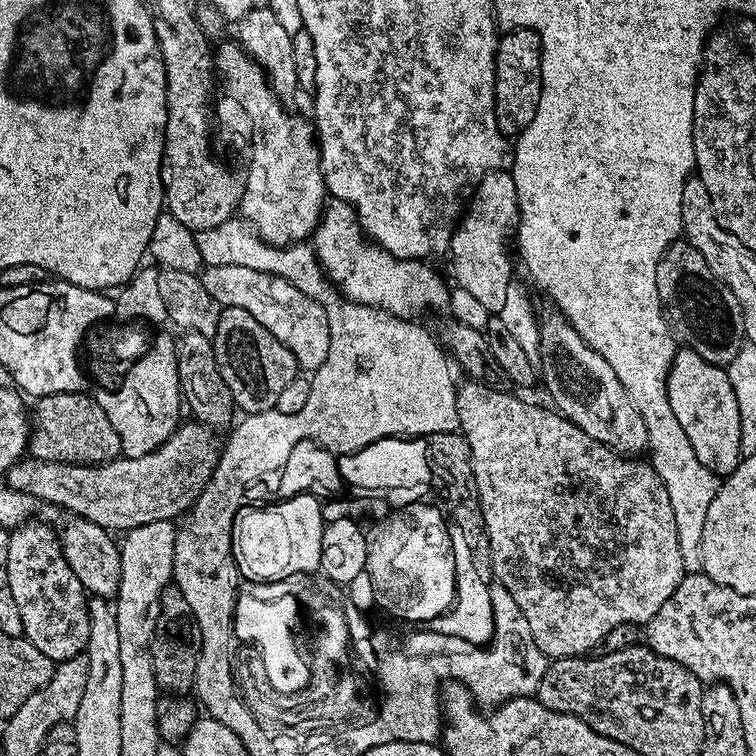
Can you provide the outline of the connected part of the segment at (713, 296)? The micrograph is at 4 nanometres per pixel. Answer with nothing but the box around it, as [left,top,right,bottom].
[656,238,746,366]

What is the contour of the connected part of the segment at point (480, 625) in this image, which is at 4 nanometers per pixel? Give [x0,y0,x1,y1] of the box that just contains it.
[354,564,499,656]

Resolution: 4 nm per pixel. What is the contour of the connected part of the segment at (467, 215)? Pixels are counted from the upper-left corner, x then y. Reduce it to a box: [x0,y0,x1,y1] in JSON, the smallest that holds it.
[452,168,520,314]

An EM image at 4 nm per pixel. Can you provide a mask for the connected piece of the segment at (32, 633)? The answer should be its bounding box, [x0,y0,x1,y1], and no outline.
[8,522,90,662]

